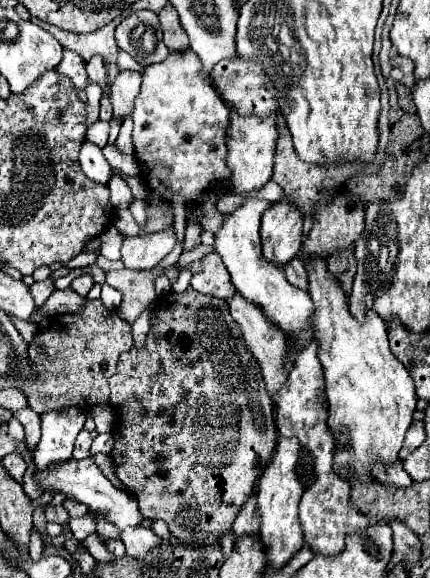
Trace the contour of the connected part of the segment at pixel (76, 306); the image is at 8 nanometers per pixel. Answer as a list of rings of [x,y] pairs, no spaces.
[[[70,288],[66,290],[54,290],[54,294],[48,298],[48,302],[40,309],[36,309],[28,322],[34,323],[34,316],[38,311],[48,316],[58,316],[58,314],[80,314],[84,310],[86,298],[80,298],[78,294],[72,294]]]

